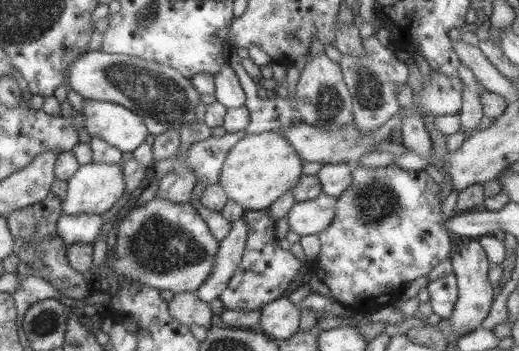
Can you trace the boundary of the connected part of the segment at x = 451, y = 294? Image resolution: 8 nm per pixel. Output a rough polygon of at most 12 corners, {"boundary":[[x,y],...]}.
{"boundary":[[452,273],[425,288],[433,314],[447,319],[458,295]]}

